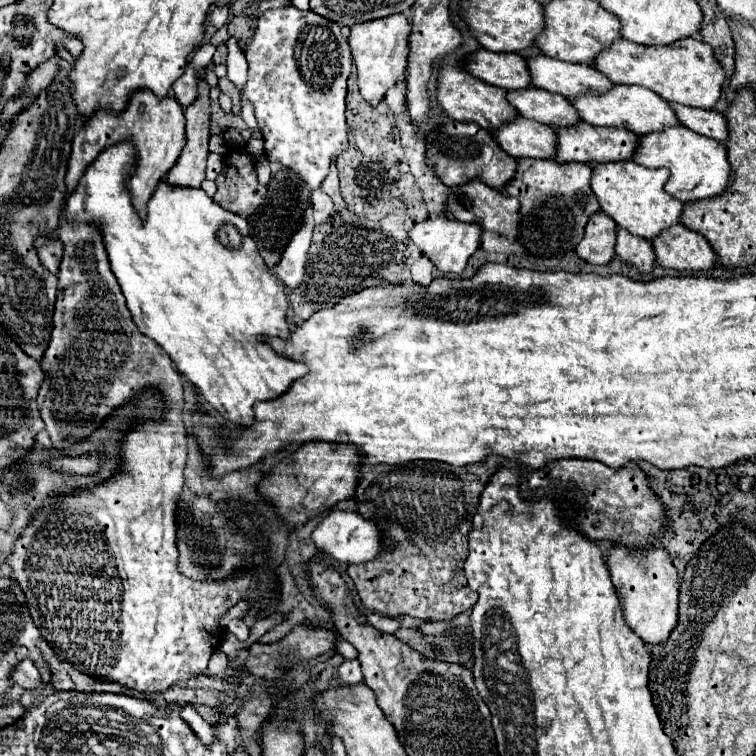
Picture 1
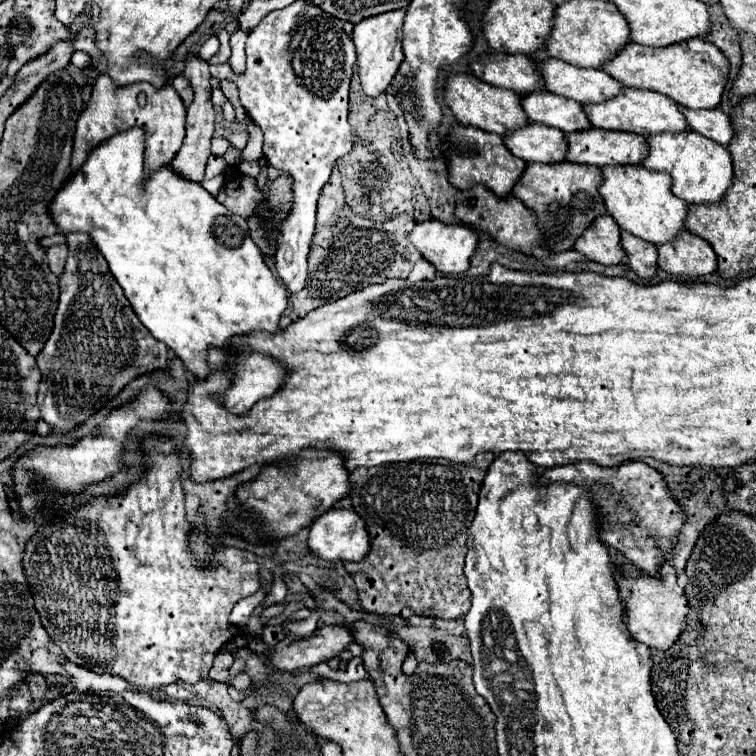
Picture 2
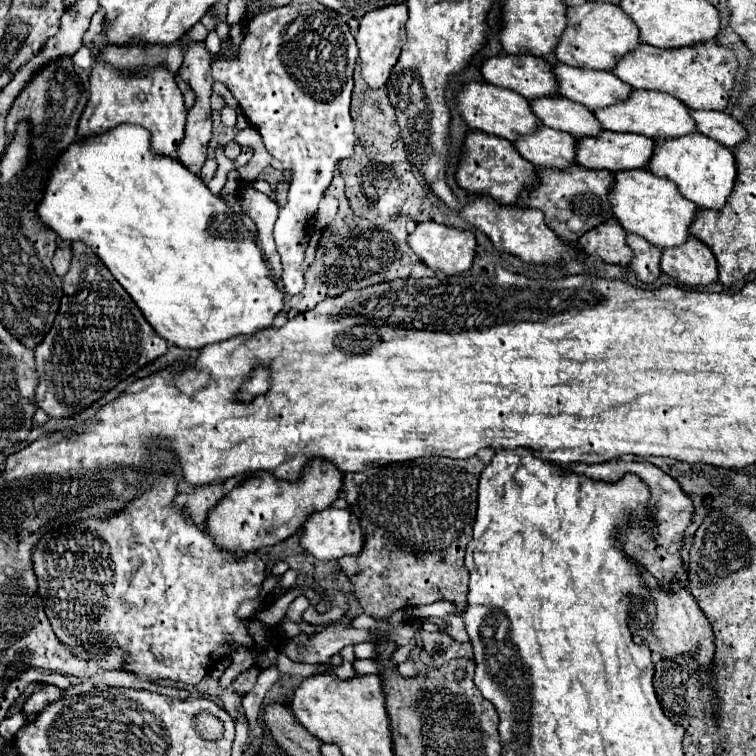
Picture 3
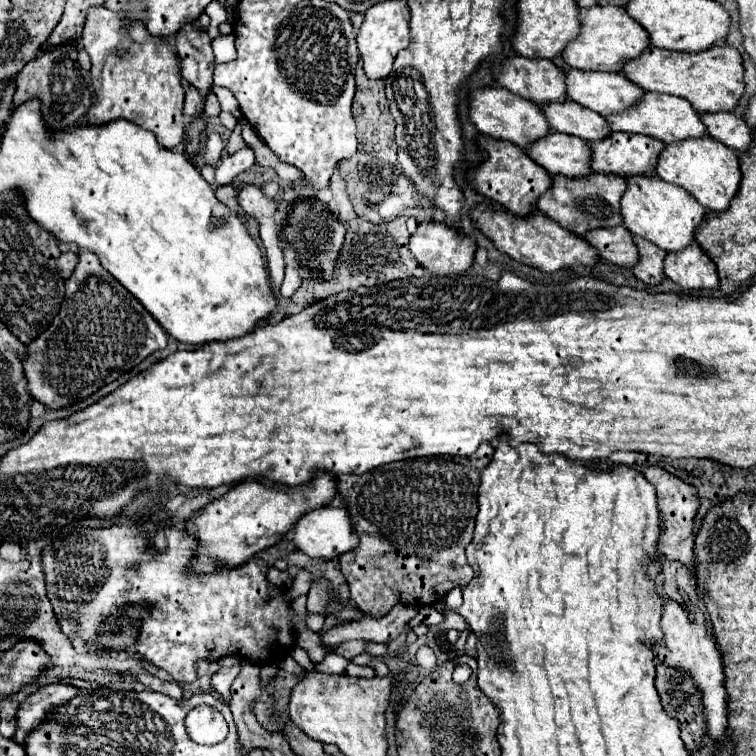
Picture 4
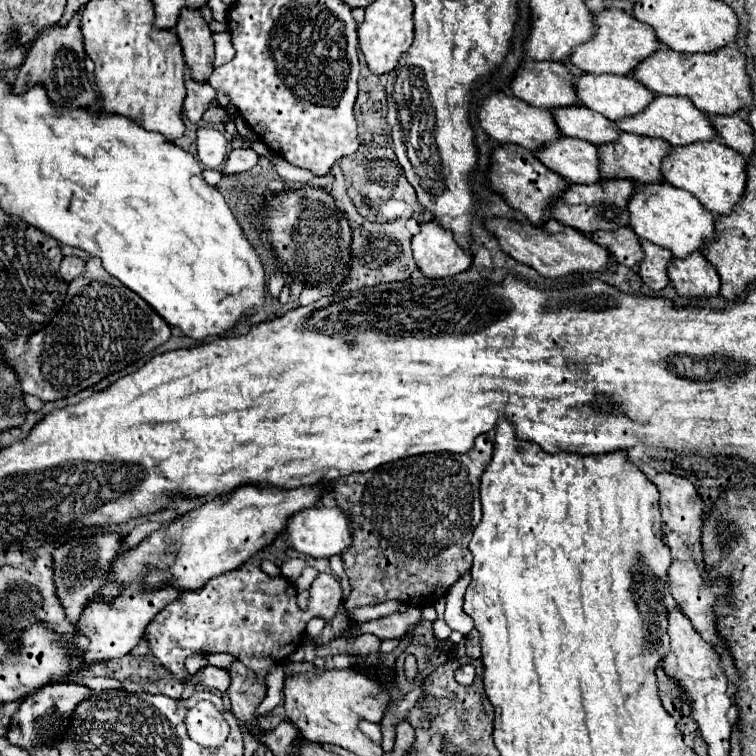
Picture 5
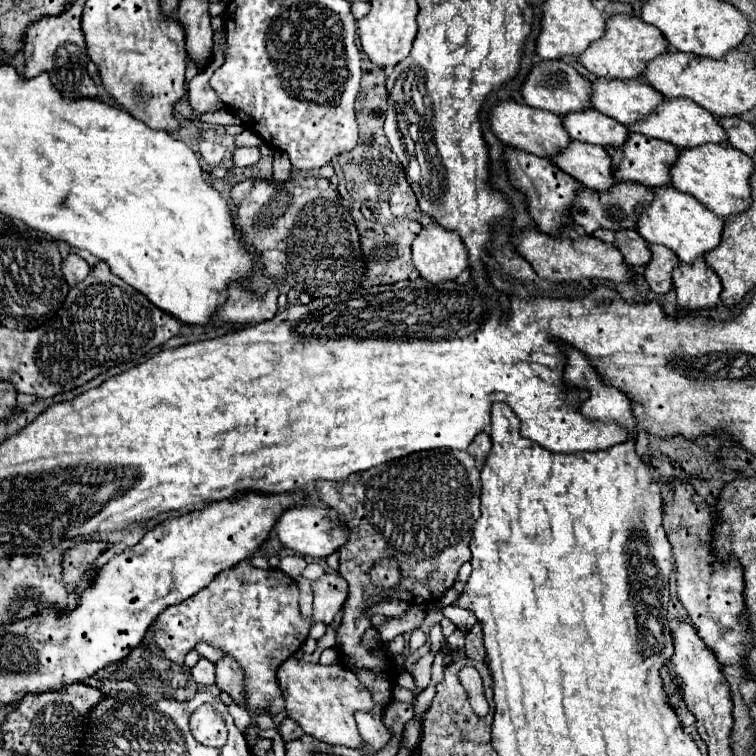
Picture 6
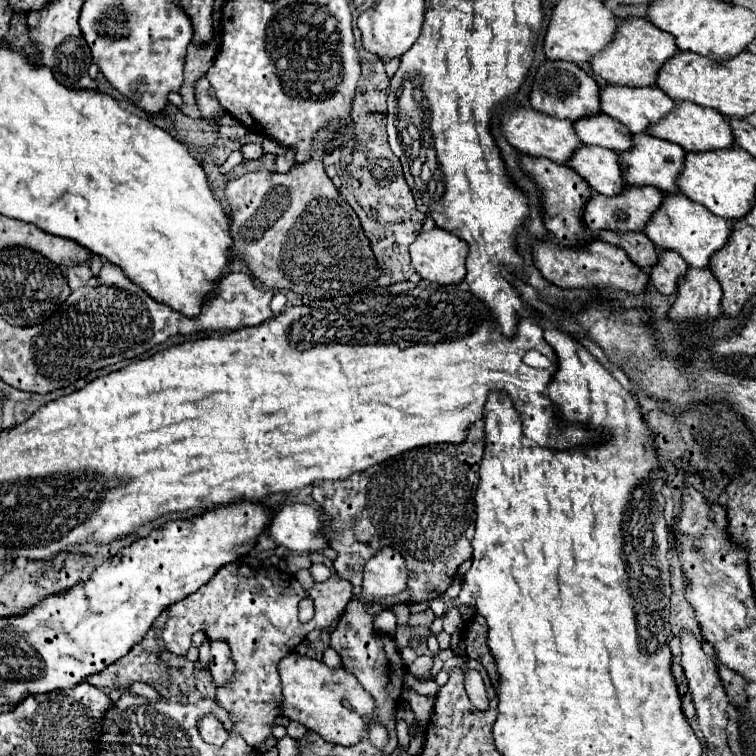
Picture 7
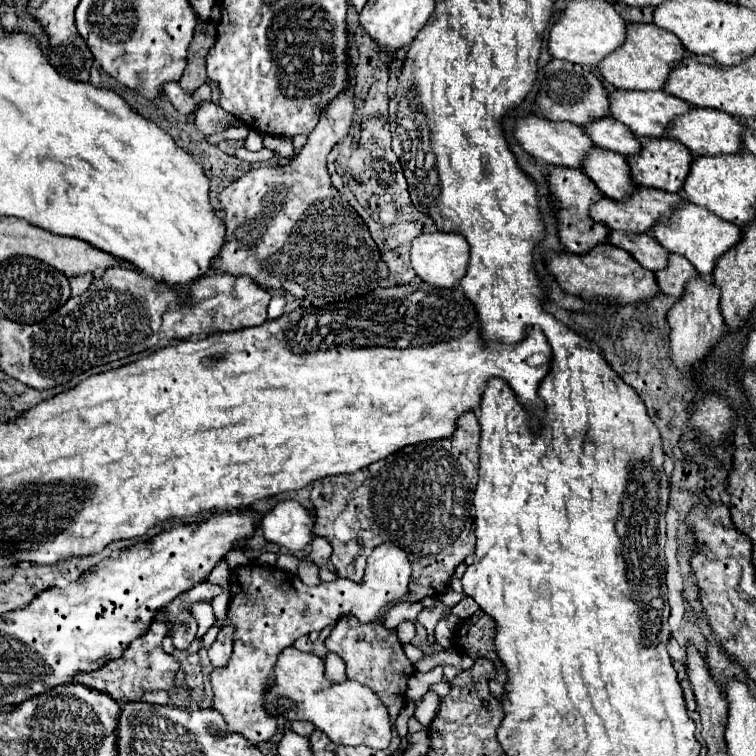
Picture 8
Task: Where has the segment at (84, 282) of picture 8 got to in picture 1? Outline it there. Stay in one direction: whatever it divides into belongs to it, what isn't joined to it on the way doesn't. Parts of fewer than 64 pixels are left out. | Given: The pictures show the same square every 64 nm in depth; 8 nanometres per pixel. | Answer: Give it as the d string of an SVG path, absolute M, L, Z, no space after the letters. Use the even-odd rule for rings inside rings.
M54 240L46 246L42 246L38 250L40 254L40 260L42 264L52 272L52 274L58 274L58 268L60 268L60 262L62 262L62 256L64 256L64 244L60 240Z

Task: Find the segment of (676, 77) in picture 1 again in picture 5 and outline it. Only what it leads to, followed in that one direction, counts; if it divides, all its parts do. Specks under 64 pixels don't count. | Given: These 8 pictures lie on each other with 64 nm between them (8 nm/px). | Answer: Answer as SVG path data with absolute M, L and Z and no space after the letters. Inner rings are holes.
M736 46L720 48L720 52L710 54L680 54L670 48L660 48L648 60L638 64L634 76L654 94L690 98L694 106L708 116L736 114L754 100L752 80L746 70L746 56Z

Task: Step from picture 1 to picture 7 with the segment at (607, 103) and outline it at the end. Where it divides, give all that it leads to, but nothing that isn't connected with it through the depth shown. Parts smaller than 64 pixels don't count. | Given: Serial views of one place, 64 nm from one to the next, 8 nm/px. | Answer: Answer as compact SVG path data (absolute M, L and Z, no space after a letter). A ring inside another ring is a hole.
M680 102L678 108L674 112L670 112L670 116L660 120L660 124L654 124L648 132L658 136L658 138L664 138L664 140L670 140L670 142L682 146L686 152L726 150L726 148L734 146L734 134L732 134L728 118L724 118L716 110L704 108L704 106L696 106L692 102Z

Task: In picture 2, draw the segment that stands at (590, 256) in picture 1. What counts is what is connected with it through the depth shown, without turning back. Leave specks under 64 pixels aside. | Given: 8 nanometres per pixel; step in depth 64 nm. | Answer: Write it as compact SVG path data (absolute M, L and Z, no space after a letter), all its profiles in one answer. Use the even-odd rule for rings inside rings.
M608 214L600 216L600 220L594 220L592 226L584 232L584 236L576 240L574 248L588 260L606 266L626 260L626 252L620 244L620 228Z

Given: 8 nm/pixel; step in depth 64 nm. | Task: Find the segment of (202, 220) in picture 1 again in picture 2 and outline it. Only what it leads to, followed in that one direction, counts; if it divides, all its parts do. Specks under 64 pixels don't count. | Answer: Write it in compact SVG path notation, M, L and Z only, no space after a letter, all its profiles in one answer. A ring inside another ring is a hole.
M128 128L124 132L118 132L112 138L104 140L96 148L92 148L92 152L88 152L88 156L86 156L86 162L76 172L72 172L68 176L68 180L56 192L52 204L48 206L48 216L58 226L58 232L60 234L84 232L84 234L88 234L92 238L92 242L96 244L96 248L106 258L112 276L116 278L116 282L122 286L126 298L130 300L134 312L140 316L140 322L150 330L150 334L156 340L162 340L168 348L174 350L174 354L178 358L182 358L182 362L184 362L184 366L186 366L188 372L192 372L198 378L206 378L206 374L210 374L210 368L206 364L206 350L208 350L208 346L226 346L228 340L234 334L250 334L254 330L278 332L280 330L278 320L280 320L282 312L286 310L288 292L286 292L286 288L282 284L278 284L278 280L274 278L274 274L270 272L270 268L264 264L264 258L262 258L258 246L252 242L252 238L248 234L248 224L246 224L246 220L242 216L232 214L208 190L204 190L198 182L192 182L192 180L186 180L184 176L180 176L170 164L164 164L156 172L148 172L144 168L144 150L146 150L144 138L146 136L144 136L144 130L142 128ZM248 352L244 354L244 358L234 360L232 370L232 388L224 396L218 396L218 400L224 402L234 414L244 414L260 398L274 394L286 374L284 366L276 364L274 360L270 360L270 356L260 352Z

